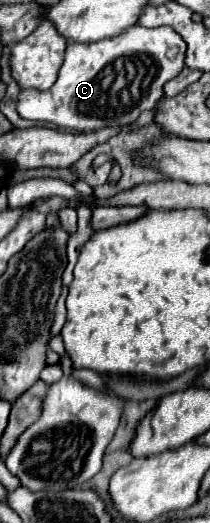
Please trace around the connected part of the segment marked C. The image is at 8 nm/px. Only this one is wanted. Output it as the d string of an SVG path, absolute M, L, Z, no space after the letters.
M140 25L128 27L120 35L96 41L96 43L68 43L64 63L58 71L58 81L48 91L22 89L18 95L16 111L28 121L48 121L62 129L74 129L80 133L98 131L104 127L126 127L138 119L142 111L154 109L164 97L164 85L184 69L186 43L172 27L146 29Z

